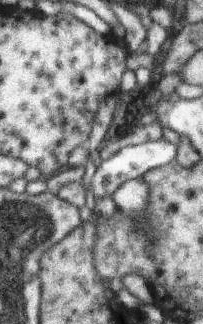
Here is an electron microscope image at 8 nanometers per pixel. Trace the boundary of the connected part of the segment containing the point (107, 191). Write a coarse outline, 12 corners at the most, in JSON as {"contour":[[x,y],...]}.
{"contour":[[165,139],[125,146],[95,168],[90,190],[111,196],[175,158]]}

